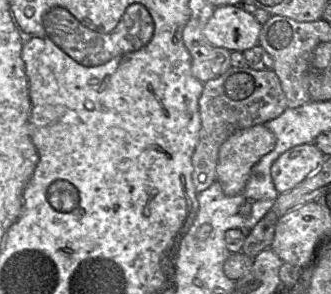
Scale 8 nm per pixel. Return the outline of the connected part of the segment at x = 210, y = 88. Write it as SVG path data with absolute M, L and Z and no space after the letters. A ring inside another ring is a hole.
M231 66L219 77L205 82L199 98L199 140L191 158L192 181L197 193L206 190L216 181L219 148L227 138L239 130L277 118L286 109L286 96L273 70Z

